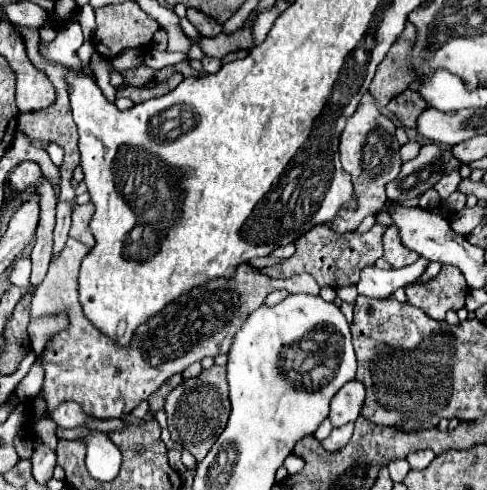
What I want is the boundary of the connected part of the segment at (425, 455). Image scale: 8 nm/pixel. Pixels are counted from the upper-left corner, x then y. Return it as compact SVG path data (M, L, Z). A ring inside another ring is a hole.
M418 450L418 452L412 452L406 460L408 460L408 464L412 466L412 468L416 468L416 470L424 470L432 460L434 460L434 452L432 450Z

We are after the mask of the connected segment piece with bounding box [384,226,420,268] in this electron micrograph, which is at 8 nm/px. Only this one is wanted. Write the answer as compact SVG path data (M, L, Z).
M388 226L384 232L384 260L392 264L392 268L402 268L408 264L414 264L420 256L416 252L408 252L398 238L396 228Z

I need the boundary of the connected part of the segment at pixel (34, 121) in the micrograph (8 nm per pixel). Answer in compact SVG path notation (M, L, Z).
M14 24L14 29L20 32L22 38L26 40L26 52L28 52L28 58L32 60L32 64L40 70L46 72L46 76L50 78L50 82L54 84L56 88L56 102L44 110L38 110L38 112L28 112L28 114L20 114L18 118L18 128L24 130L24 134L30 138L30 140L44 140L44 142L54 142L58 146L64 148L64 162L60 166L60 200L74 200L76 198L76 192L70 184L72 180L72 170L80 164L80 152L78 152L78 132L76 132L76 124L72 120L72 110L70 110L70 92L68 92L68 82L66 82L66 74L68 74L68 68L60 68L60 64L54 64L50 60L44 60L44 56L40 54L39 40L40 34L37 28L22 27Z

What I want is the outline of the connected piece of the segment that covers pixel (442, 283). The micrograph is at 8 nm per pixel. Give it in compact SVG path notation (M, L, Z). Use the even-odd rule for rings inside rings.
M442 266L440 274L426 284L406 286L408 302L434 320L444 320L448 310L460 310L466 298L466 280L458 268Z

